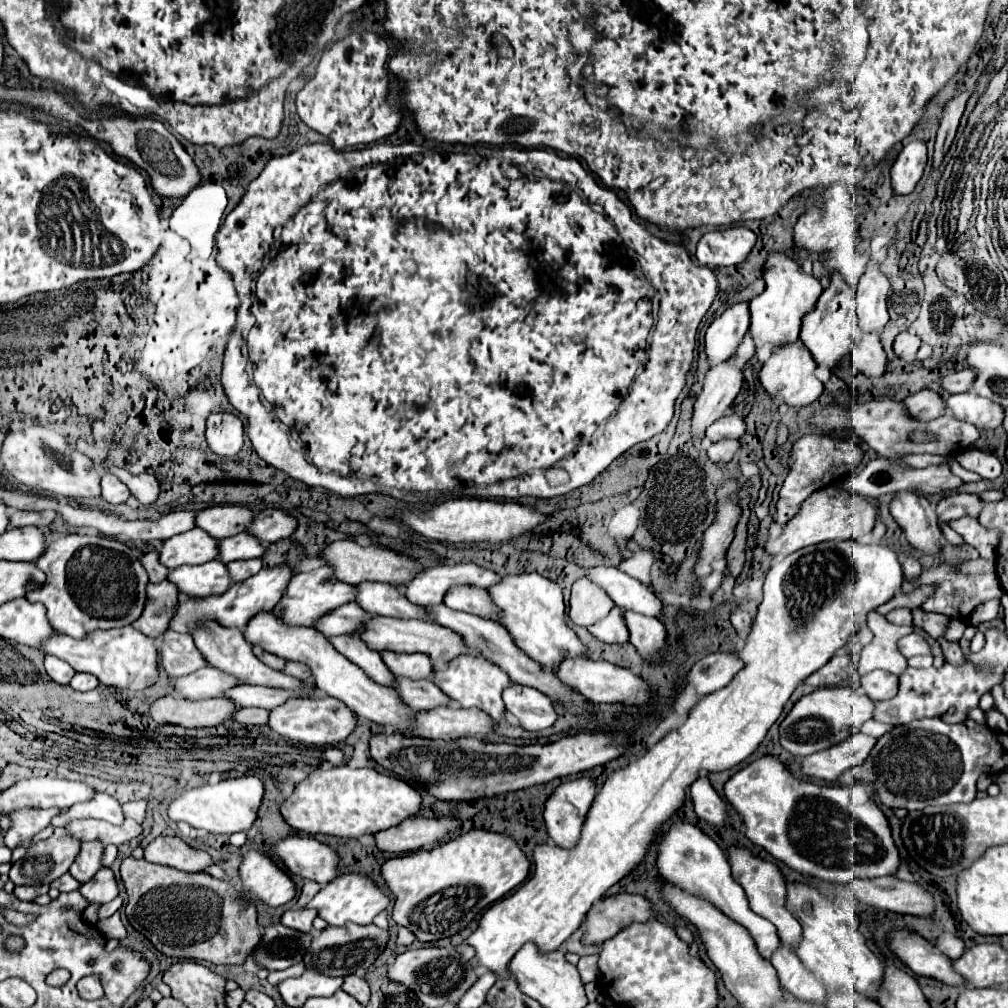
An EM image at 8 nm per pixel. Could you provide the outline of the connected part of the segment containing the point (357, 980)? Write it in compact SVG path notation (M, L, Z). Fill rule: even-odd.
M348 975L348 977L344 979L342 989L344 989L348 995L352 995L356 1001L360 1001L362 1005L366 1005L366 1003L370 1001L370 987L368 987L366 979L362 979L362 977L358 977L358 975Z

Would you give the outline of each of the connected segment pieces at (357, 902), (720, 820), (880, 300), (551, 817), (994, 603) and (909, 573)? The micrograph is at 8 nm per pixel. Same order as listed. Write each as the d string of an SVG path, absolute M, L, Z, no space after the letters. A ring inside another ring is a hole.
M346 873L330 881L320 889L320 893L308 903L308 907L318 909L318 915L328 921L328 925L346 925L348 921L358 925L368 925L372 919L390 905L390 897L366 875Z
M700 777L690 785L690 797L696 809L696 815L710 825L724 825L728 823L728 813L724 807L724 801L718 797L714 787L710 785L708 777Z
M870 261L856 287L858 327L864 333L874 333L874 331L880 333L888 323L888 311L886 311L888 289L890 289L890 283L882 275L878 263Z
M574 779L562 783L552 797L546 801L544 821L550 839L562 847L572 849L580 841L580 829L584 815L588 813L594 799L592 779Z
M990 599L984 605L980 605L976 611L972 611L970 615L970 623L972 625L980 625L984 621L992 621L998 617L998 609L1000 609L1000 599Z
M906 555L906 557L904 557L902 567L904 567L904 577L906 577L908 581L914 581L914 577L918 577L920 571L922 571L922 565L920 565L912 555Z

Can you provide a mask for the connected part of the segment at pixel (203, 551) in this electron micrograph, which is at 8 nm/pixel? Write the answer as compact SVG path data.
M200 527L166 539L160 551L160 561L164 561L168 569L176 569L180 565L202 565L216 557L218 541L208 537L208 533L204 533Z

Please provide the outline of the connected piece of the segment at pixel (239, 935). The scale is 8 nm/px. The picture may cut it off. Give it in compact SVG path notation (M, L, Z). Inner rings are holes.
M128 857L120 865L120 875L126 885L128 905L126 915L130 925L140 931L160 953L180 959L208 961L214 965L242 965L260 943L258 931L258 911L244 899L242 891L236 891L228 881L220 881L208 873L184 873L172 867L160 867L146 859Z

